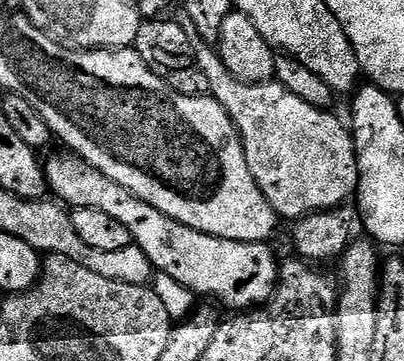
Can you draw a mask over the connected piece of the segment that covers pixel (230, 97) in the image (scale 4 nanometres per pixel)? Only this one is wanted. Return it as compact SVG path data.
M183 17L178 22L187 34L189 43L194 47L199 70L203 72L208 84L208 92L222 104L234 120L243 139L243 148L246 149L247 164L250 165L259 187L266 194L266 199L276 214L295 221L313 212L331 210L346 204L350 200L348 198L352 194L354 196L360 188L359 154L350 128L346 124L344 126L330 110L309 105L277 81L250 84L232 76L218 50L202 38L191 18Z

